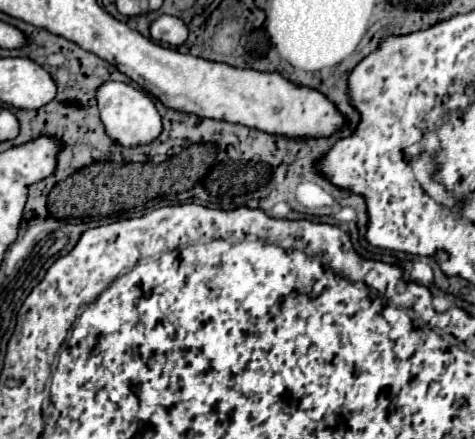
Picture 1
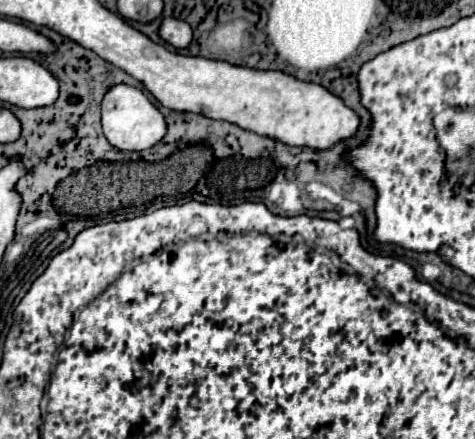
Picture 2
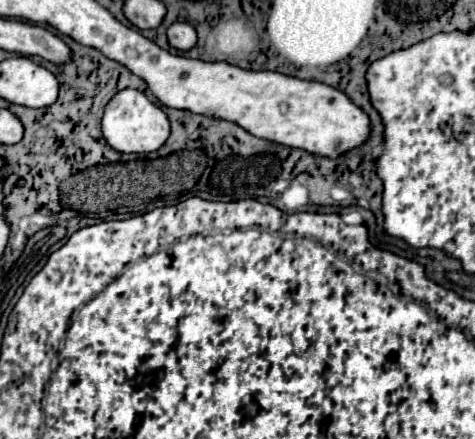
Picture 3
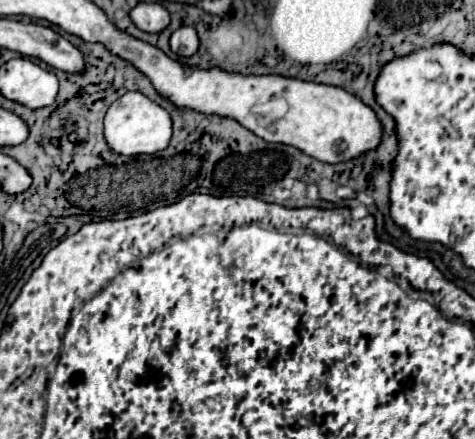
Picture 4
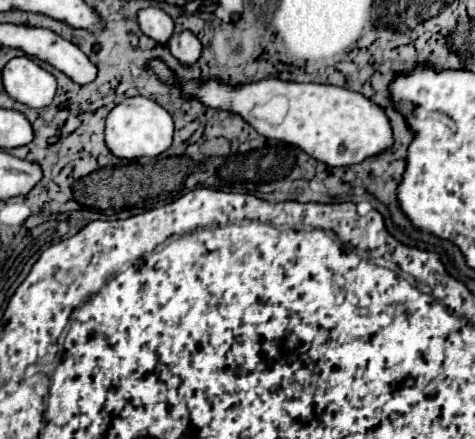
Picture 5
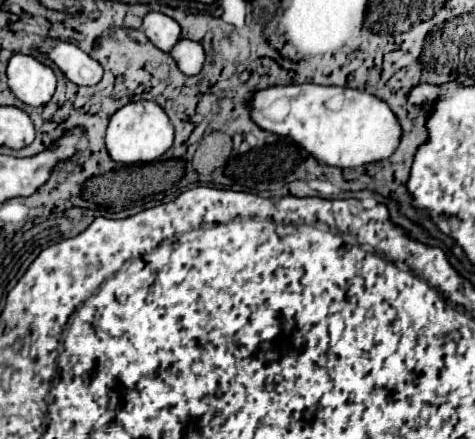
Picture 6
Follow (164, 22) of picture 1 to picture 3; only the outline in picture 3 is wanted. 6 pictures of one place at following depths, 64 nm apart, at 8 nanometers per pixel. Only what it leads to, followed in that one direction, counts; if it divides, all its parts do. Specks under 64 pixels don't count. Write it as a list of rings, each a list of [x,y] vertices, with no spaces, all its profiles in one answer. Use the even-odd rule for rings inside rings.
[[[176,22],[168,30],[168,42],[178,52],[188,52],[190,48],[196,46],[196,30],[190,24]]]

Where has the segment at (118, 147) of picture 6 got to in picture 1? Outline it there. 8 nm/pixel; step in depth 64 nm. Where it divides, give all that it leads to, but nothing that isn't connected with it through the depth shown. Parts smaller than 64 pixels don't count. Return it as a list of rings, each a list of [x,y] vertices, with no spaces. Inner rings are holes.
[[[104,82],[98,88],[96,98],[98,98],[100,118],[106,128],[106,134],[116,144],[126,146],[126,148],[144,146],[144,144],[154,142],[162,134],[162,116],[158,114],[154,102],[142,90],[136,90],[124,82]]]

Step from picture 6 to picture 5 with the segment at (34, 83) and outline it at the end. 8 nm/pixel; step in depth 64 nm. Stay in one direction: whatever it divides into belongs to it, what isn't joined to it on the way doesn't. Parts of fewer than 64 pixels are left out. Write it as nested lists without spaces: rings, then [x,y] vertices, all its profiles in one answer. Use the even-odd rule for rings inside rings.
[[[28,56],[12,58],[2,70],[2,78],[6,92],[30,108],[48,106],[56,92],[56,78]]]

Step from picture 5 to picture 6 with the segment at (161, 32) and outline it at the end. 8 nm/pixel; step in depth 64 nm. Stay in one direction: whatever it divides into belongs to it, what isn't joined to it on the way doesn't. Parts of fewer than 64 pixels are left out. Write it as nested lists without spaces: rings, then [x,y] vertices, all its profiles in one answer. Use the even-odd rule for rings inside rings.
[[[160,12],[146,14],[142,22],[142,30],[156,48],[168,54],[172,52],[172,48],[176,46],[176,40],[180,40],[180,34],[182,34],[180,24]]]

